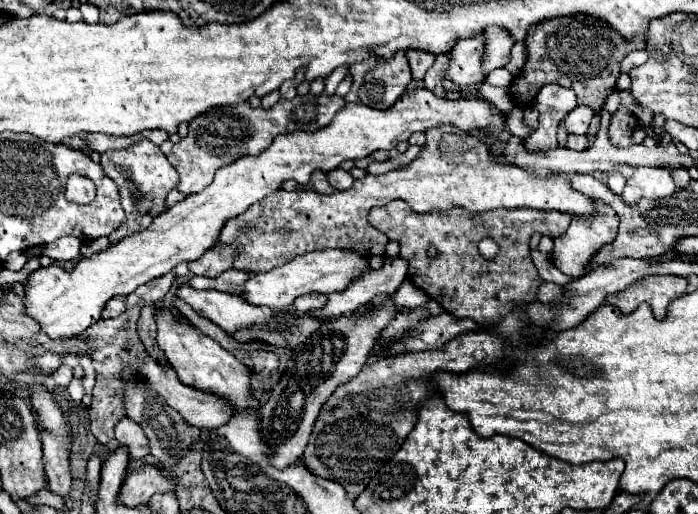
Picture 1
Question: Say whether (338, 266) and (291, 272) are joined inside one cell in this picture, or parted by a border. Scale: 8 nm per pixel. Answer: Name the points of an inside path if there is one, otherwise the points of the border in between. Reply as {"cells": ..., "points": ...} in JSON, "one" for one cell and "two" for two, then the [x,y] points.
{"cells":"one","points":[[315,268]]}

